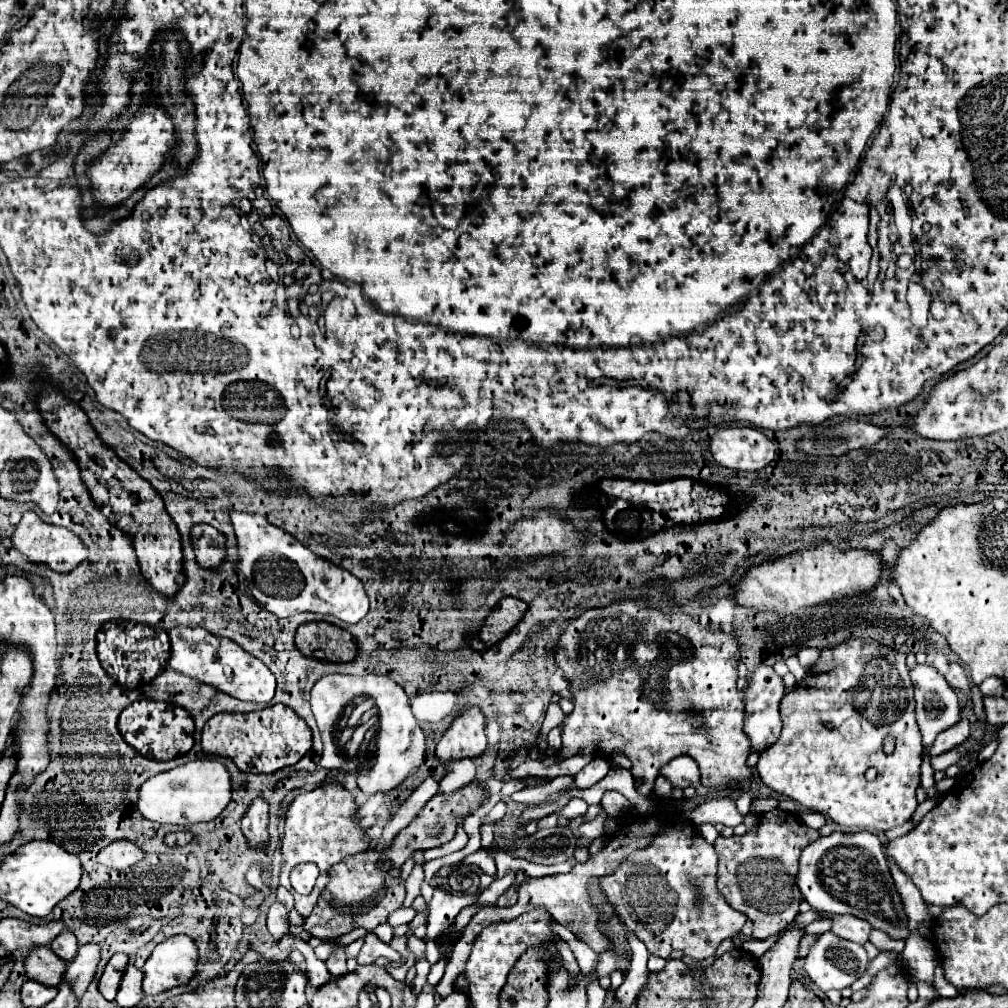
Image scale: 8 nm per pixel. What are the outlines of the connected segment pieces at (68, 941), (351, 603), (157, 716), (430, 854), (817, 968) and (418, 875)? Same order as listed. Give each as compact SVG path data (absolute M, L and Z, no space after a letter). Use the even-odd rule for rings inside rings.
M63 931L61 935L57 935L57 937L53 939L53 943L51 943L49 947L51 947L53 953L55 953L57 957L61 957L63 961L71 961L73 955L77 953L77 939L75 939L75 935L73 935L71 931Z
M231 513L231 523L239 543L239 585L243 591L277 617L289 617L301 611L333 615L345 623L361 621L369 611L369 599L361 579L347 569L317 557L293 535L269 523L261 515Z
M137 701L123 709L117 721L119 733L131 745L137 753L143 757L155 759L155 761L169 761L179 755L185 755L193 747L193 719L183 707L177 707L173 703L163 703L163 701Z
M457 819L458 827L454 839L440 847L425 851L425 860L430 861L439 857L446 856L450 853L463 849L468 843L469 838L462 838L463 819Z
M827 931L827 933L821 933L819 941L811 947L809 955L805 957L803 969L807 971L807 975L811 977L811 981L823 993L827 993L831 989L841 991L841 989L849 987L853 981L857 981L865 973L867 963L869 963L869 959L867 959L867 953L865 953L863 945L853 943L853 941L845 941L841 937L835 937L831 931Z
M415 866L405 881L406 897L402 905L403 907L411 907L414 899L421 894L421 884L424 880L423 870L423 866Z

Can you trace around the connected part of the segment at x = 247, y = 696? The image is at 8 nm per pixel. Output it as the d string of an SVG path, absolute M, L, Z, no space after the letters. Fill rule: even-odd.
M175 627L169 631L171 641L171 663L169 667L191 677L199 679L235 699L241 701L263 701L269 703L275 695L275 677L273 673L253 655L243 651L237 643L225 637L215 637L213 633L201 627Z

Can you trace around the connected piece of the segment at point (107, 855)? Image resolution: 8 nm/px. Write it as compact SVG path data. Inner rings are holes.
M115 841L97 853L97 861L109 869L127 869L143 859L143 851L131 841Z

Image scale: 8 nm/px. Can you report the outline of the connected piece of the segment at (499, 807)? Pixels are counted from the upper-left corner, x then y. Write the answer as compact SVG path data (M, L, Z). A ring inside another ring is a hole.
M499 801L488 813L488 815L482 818L481 824L491 823L502 819L506 811L507 811L507 804L503 801Z

